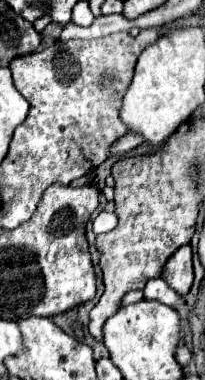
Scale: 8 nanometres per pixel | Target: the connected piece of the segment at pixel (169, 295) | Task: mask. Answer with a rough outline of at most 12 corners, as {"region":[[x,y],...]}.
{"region":[[150,279],[146,299],[174,307],[180,295],[164,279]]}

